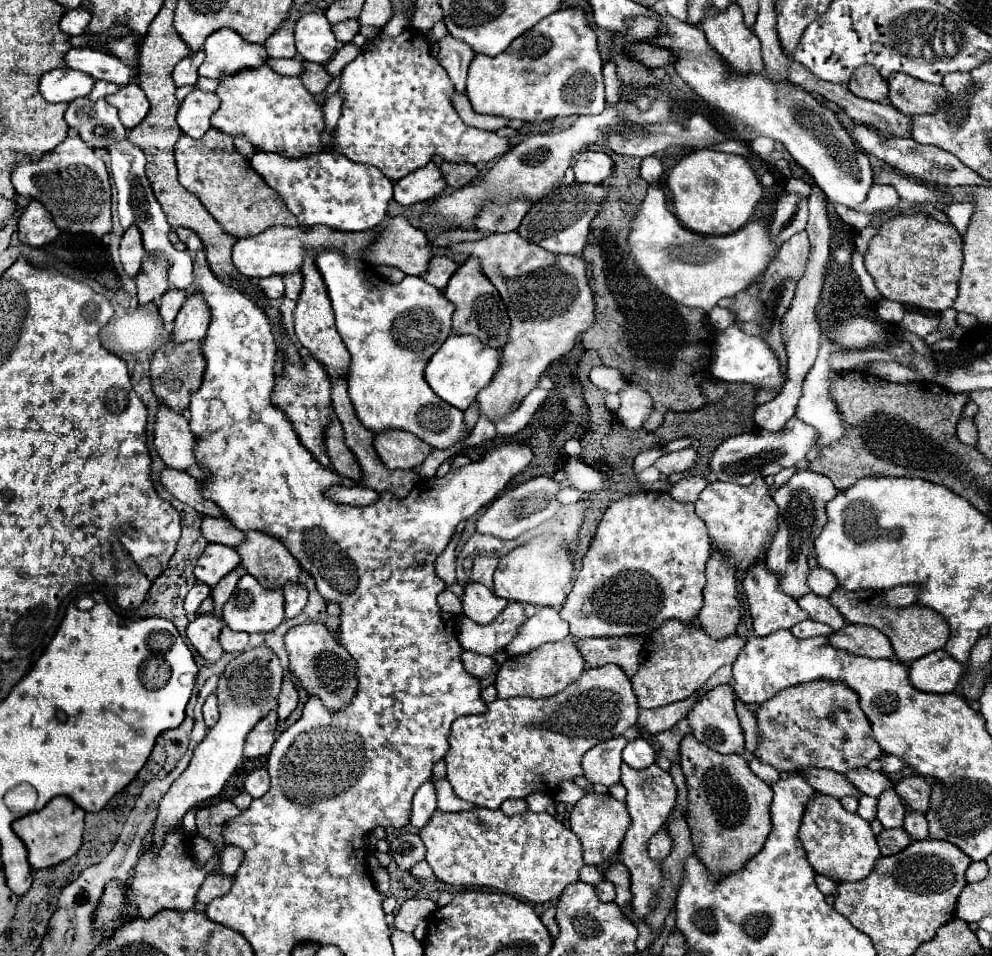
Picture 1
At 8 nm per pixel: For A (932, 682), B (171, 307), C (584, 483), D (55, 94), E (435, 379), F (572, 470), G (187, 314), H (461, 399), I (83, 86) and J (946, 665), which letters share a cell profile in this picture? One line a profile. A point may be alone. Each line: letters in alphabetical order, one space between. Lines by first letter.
A J
B
C F
D I
E H
G

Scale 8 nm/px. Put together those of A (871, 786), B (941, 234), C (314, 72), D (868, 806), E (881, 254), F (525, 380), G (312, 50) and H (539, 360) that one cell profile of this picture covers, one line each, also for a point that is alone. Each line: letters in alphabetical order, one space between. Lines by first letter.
A
B E
C
D
F H
G

